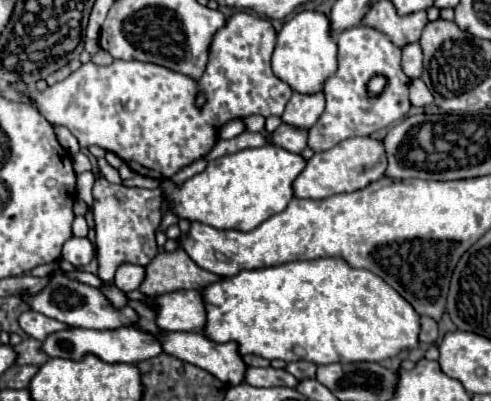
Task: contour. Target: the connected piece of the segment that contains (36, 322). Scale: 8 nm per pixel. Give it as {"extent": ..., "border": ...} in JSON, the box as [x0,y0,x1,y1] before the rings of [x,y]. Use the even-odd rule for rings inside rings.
{"extent":[19,310,67,340],"border":[[[27,310],[19,316],[19,326],[25,330],[25,334],[29,334],[35,340],[43,340],[47,334],[67,328],[63,322],[57,322],[39,312],[33,312],[33,310]]]}

